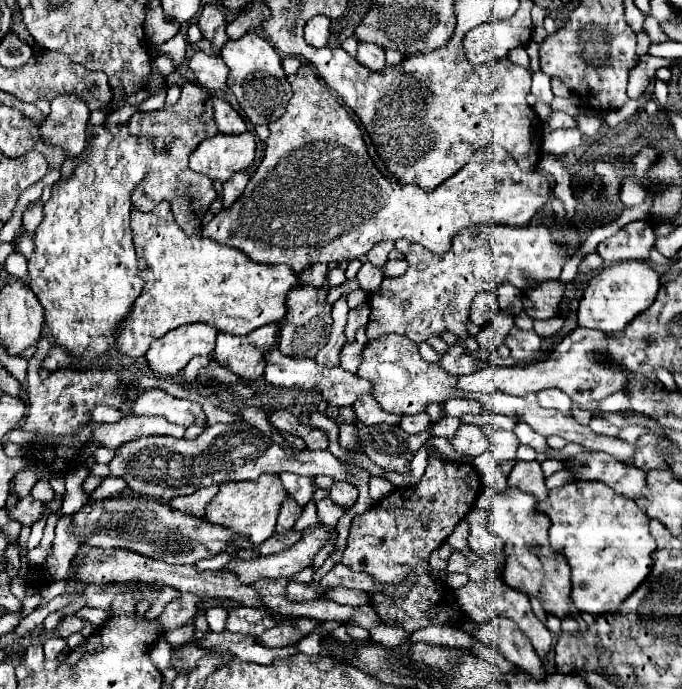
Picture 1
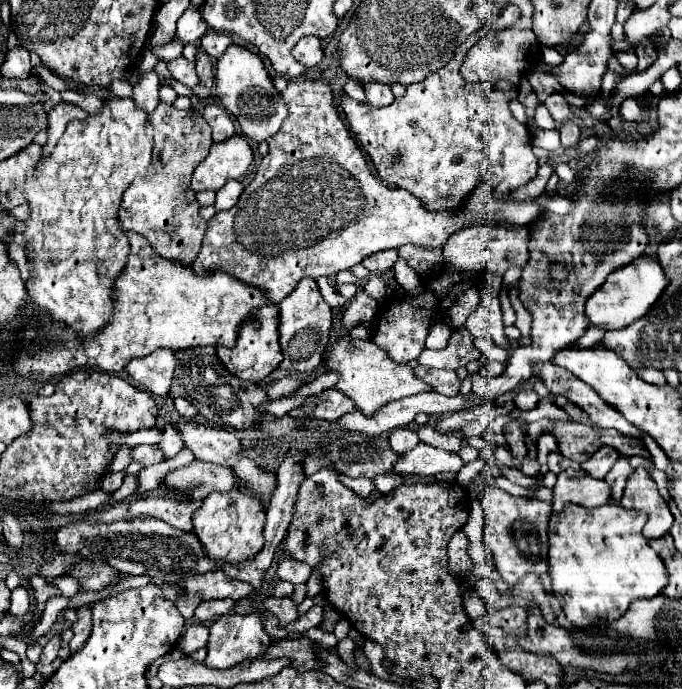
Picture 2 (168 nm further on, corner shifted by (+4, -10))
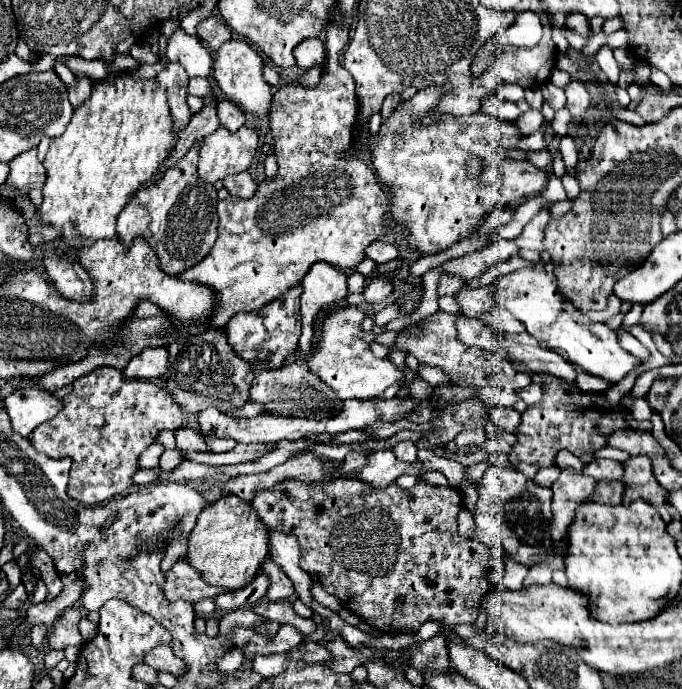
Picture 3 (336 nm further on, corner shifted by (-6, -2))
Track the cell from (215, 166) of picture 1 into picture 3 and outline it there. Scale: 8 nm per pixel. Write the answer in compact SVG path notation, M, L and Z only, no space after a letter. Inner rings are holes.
M222 126L204 138L198 160L198 174L206 182L216 182L226 176L250 168L258 152L258 134L254 128L242 126L236 134Z

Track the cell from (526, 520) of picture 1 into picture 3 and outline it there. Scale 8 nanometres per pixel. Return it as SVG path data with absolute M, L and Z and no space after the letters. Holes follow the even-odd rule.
M490 466L484 472L484 476L482 476L480 498L478 498L476 514L474 514L474 522L476 522L476 528L478 528L474 532L474 538L480 540L488 548L504 550L518 564L530 566L540 556L542 548L552 548L552 538L550 538L550 520L552 520L550 502L552 502L552 490L550 488L538 486L532 480L526 480L522 476L522 472L518 472L518 470L504 470L504 468L498 468L498 466Z

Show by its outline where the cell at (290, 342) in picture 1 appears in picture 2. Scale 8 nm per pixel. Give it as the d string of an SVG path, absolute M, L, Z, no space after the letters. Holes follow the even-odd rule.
M304 278L298 282L296 290L286 296L280 304L280 346L284 360L280 368L290 372L312 372L316 366L320 366L322 356L328 348L328 334L332 326L332 310L324 302L318 284L314 278Z

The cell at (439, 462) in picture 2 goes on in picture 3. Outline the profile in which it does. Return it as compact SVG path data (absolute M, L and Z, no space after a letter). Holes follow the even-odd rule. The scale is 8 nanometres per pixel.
M380 450L380 452L372 452L368 456L368 464L364 466L364 470L360 470L360 474L356 476L352 474L352 478L360 478L372 486L388 486L402 474L416 476L420 468L422 468L422 460L404 462L398 460L392 450Z

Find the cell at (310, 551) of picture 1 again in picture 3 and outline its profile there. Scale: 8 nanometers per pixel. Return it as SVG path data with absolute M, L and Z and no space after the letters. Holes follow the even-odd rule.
M178 560L166 572L166 582L164 582L162 592L168 600L184 600L184 602L194 604L204 598L216 598L226 590L220 586L206 584L186 560Z

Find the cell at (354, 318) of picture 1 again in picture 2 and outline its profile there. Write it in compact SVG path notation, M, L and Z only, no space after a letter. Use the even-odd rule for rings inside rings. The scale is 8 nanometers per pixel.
M358 292L350 300L350 304L346 306L342 320L350 328L350 326L356 326L356 324L372 320L376 316L376 312L378 312L378 302L372 296L368 296L366 292Z

